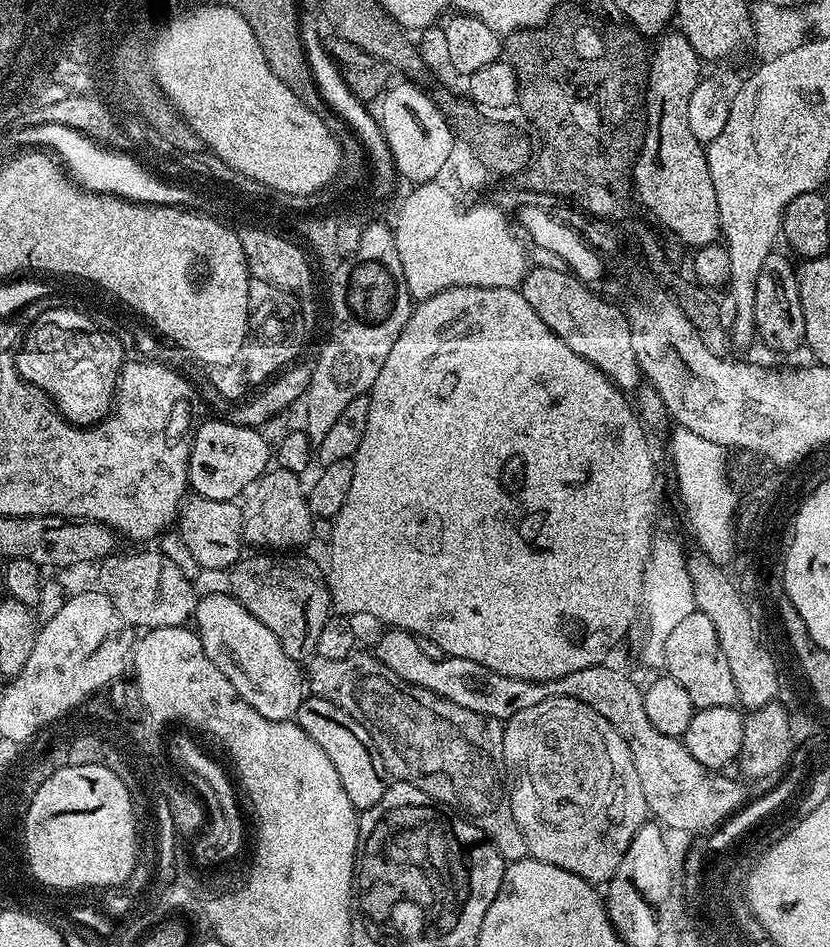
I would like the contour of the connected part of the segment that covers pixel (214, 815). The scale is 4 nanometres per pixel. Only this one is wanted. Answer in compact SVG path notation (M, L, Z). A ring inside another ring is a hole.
M178 734L168 742L169 757L190 774L196 782L195 791L206 801L208 819L205 828L193 841L192 854L200 866L218 866L234 859L244 842L242 818L232 784L221 766L208 756L190 737Z

